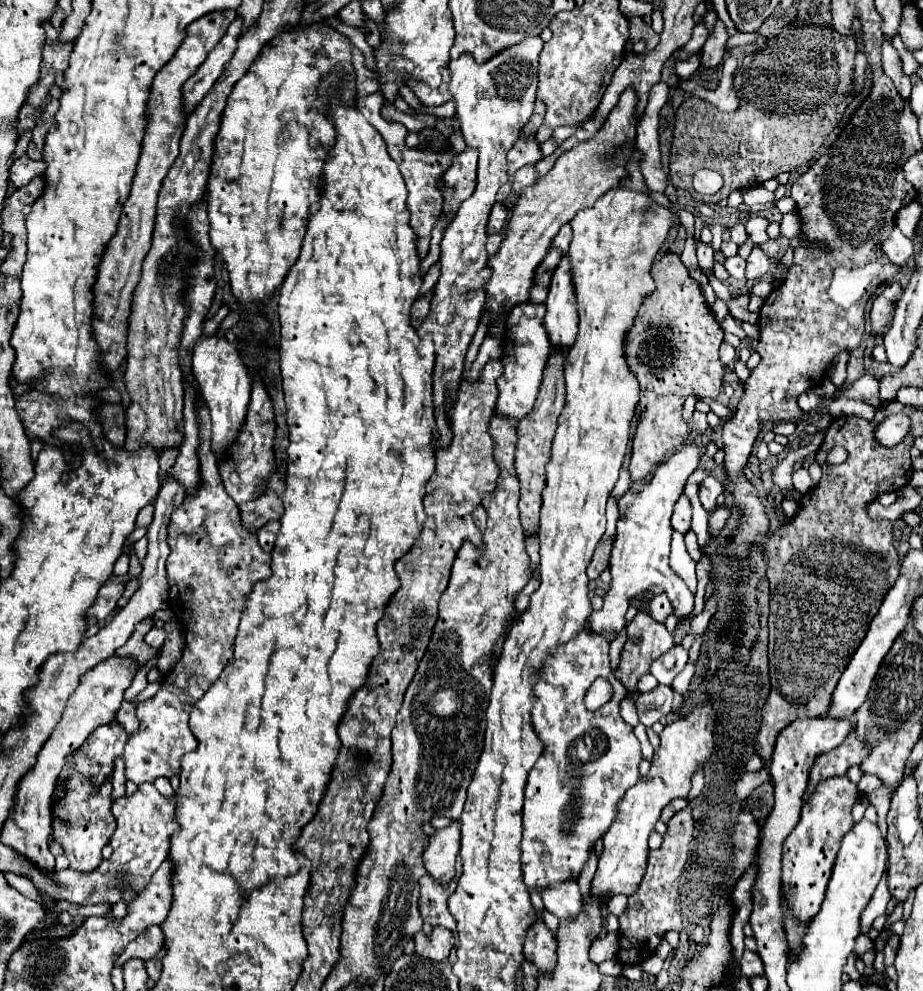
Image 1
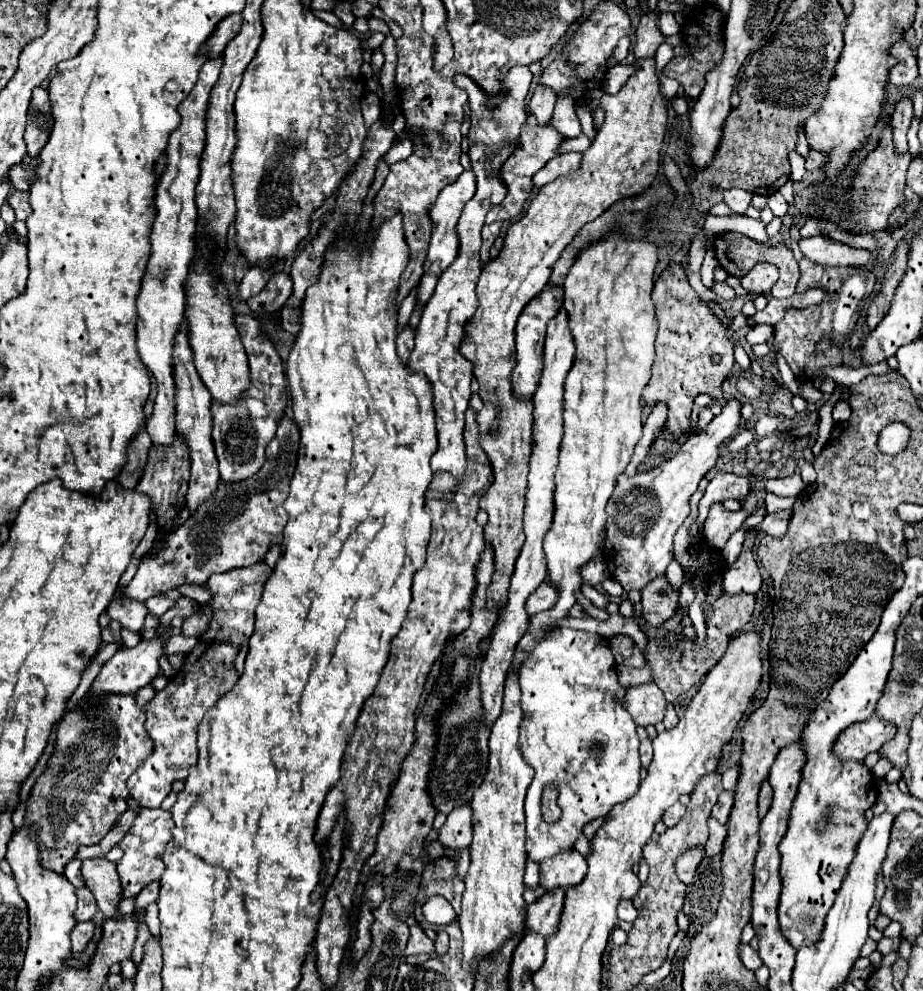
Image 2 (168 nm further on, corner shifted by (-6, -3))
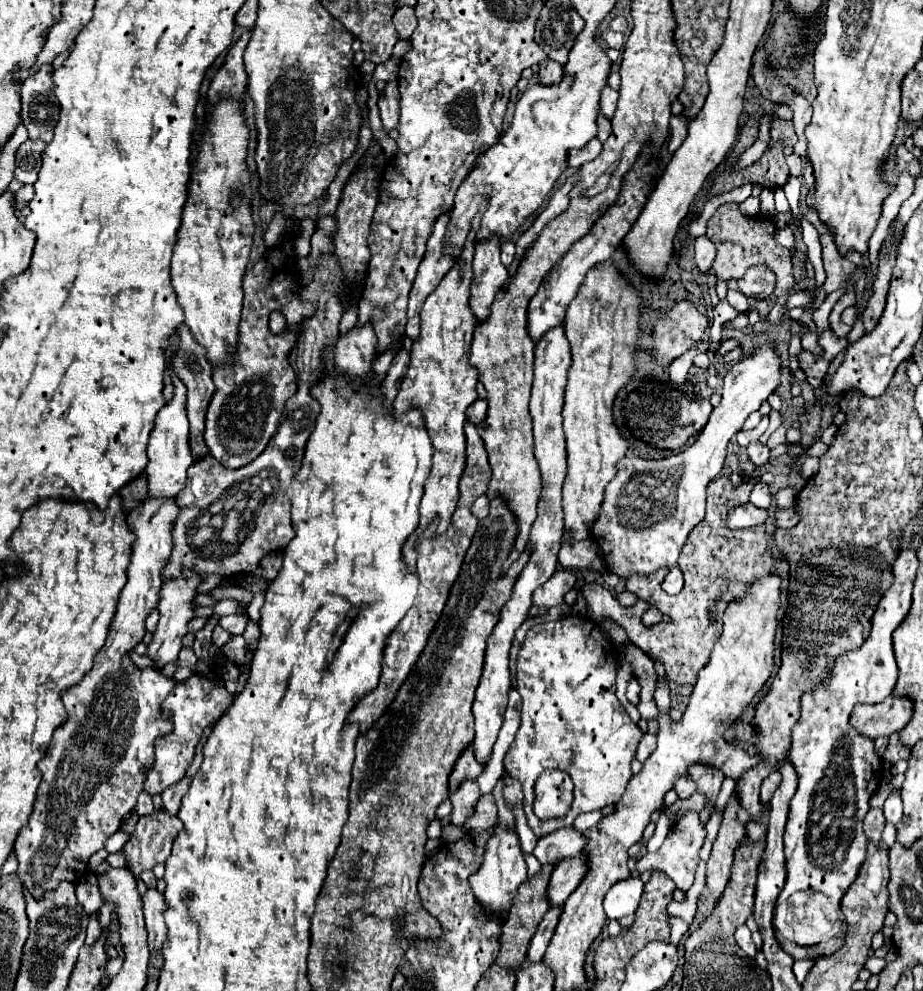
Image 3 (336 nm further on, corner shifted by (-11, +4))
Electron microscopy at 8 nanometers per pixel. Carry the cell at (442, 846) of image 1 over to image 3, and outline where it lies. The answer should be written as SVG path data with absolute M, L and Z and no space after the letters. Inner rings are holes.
M466 779L464 783L460 783L460 787L454 793L450 793L450 801L454 805L452 823L464 825L474 815L474 807L478 799L480 799L480 789L474 779Z

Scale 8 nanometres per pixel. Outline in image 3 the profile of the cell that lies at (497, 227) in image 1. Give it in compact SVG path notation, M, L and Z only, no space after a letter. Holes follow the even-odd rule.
M492 237L490 241L478 243L472 265L474 277L470 287L470 309L476 321L482 323L490 315L496 291L500 291L508 279L508 269L500 263L500 241Z

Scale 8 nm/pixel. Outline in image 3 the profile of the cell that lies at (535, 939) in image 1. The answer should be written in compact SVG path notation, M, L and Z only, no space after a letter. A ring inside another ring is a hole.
M584 853L574 855L572 859L562 859L556 865L548 885L548 899L552 907L564 905L568 895L572 895L572 891L580 885L584 871L588 871L588 863L584 863Z

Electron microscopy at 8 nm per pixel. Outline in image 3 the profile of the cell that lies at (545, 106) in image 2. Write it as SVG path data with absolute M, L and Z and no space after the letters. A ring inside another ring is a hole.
M546 59L544 63L538 65L538 77L542 85L554 85L562 81L562 65L554 59Z

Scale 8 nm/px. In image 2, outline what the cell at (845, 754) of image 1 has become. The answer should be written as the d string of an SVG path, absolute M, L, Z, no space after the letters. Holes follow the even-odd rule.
M871 716L865 722L851 724L849 728L845 728L835 740L833 754L839 760L863 762L867 754L877 752L885 744L885 740L891 740L893 736L895 736L895 724Z

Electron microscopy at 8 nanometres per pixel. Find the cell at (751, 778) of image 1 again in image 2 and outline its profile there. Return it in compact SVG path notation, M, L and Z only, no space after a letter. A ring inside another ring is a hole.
M723 790L721 794L719 794L719 800L717 800L717 804L713 806L713 816L721 822L721 824L727 824L727 820L729 820L729 812L731 812L731 808L733 808L733 800L735 800L735 792L733 790Z

